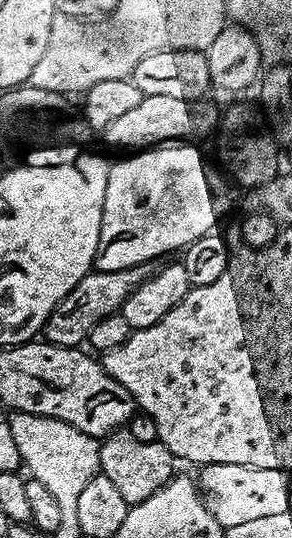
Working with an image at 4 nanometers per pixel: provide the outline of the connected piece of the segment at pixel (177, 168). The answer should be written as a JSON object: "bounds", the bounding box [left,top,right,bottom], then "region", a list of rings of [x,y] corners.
{"bounds":[95,144,218,272],"region":[[[163,144],[131,153],[123,157],[123,162],[111,165],[95,271],[120,272],[142,262],[153,262],[169,250],[181,251],[215,229],[218,214],[214,211],[210,178],[202,154],[194,146]]]}

